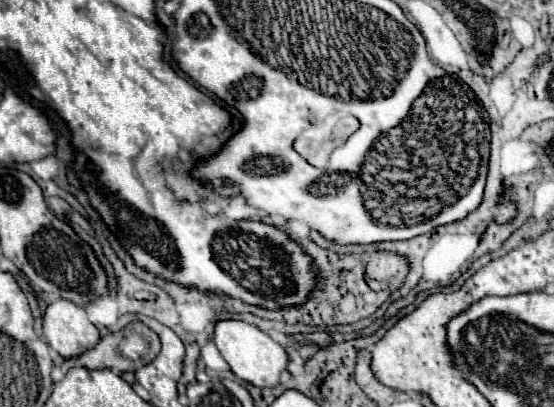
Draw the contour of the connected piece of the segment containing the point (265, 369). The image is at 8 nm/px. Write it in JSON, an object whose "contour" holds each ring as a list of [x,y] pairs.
{"contour":[[[219,320],[215,322],[213,342],[237,378],[251,382],[253,386],[259,386],[259,388],[263,386],[271,388],[279,384],[279,376],[287,364],[287,352],[281,344],[277,344],[271,336],[267,336],[259,328],[241,320]]]}

